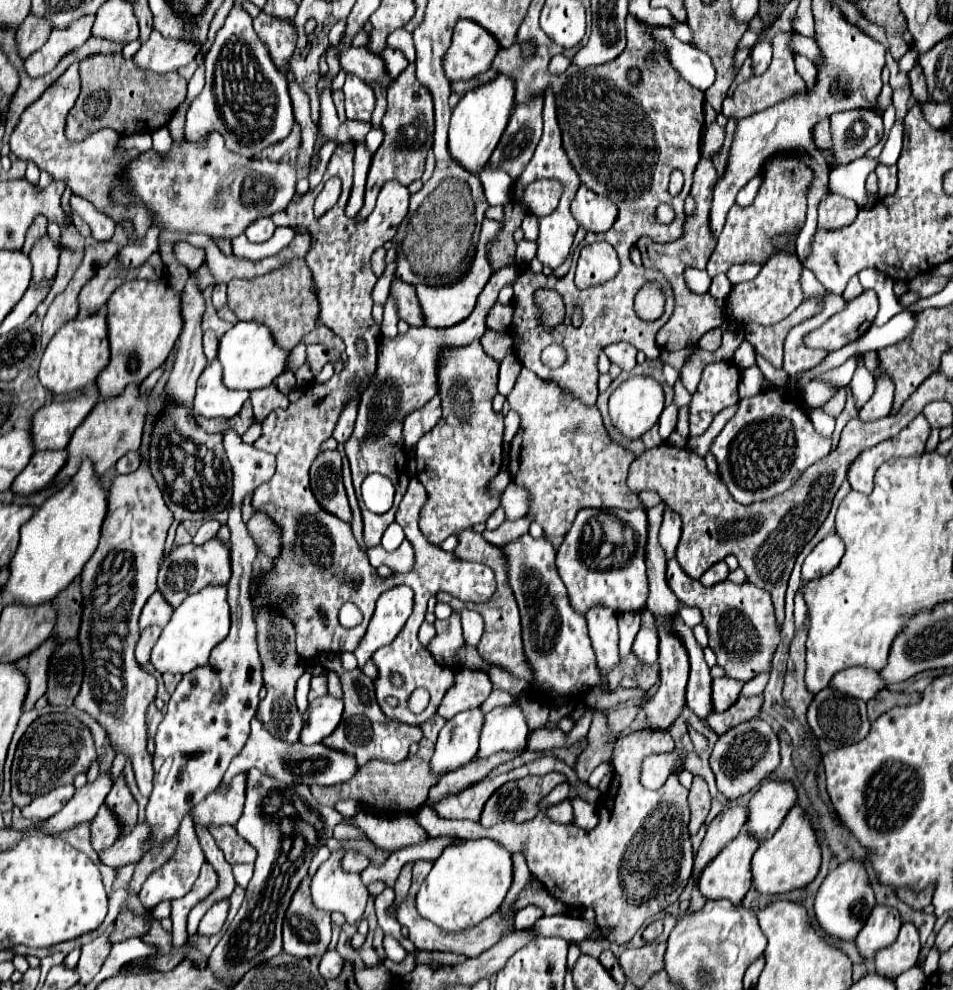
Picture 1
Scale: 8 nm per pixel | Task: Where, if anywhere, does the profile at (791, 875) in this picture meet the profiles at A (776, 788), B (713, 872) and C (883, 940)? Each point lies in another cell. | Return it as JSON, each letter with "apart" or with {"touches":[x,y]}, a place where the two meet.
{"A":{"touches":[778,826]},"B":{"touches":[750,865]},"C":"apart"}

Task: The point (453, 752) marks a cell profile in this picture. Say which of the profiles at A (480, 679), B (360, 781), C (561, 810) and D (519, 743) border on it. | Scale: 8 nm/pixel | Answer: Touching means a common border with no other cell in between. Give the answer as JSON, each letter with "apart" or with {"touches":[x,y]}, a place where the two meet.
{"A":{"touches":[462,711]},"B":{"touches":[430,770]},"C":"apart","D":{"touches":[479,736]}}

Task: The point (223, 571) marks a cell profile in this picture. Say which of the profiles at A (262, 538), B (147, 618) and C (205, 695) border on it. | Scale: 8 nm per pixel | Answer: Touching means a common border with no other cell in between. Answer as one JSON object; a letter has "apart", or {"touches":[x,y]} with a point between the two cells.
{"A":"apart","B":{"touches":[164,598]},"C":{"touches":[230,563]}}

